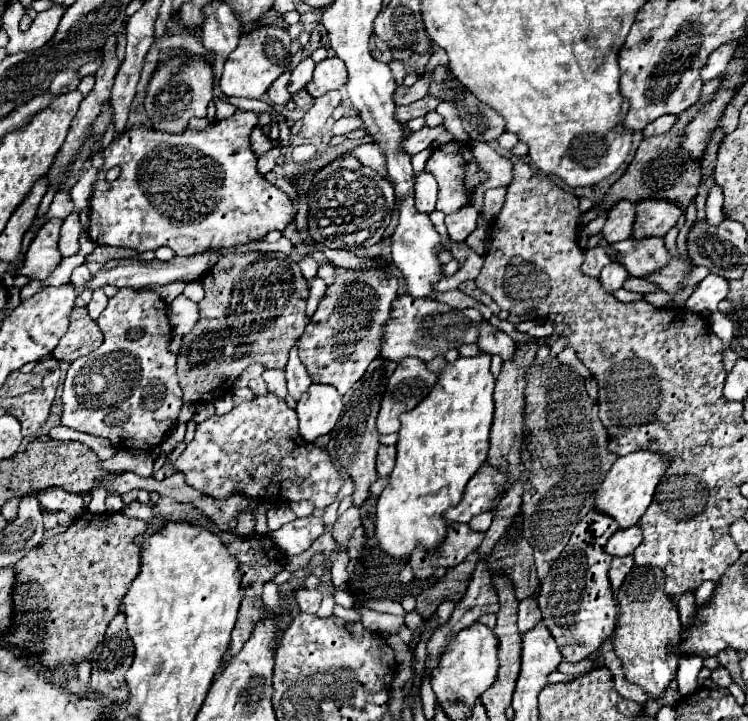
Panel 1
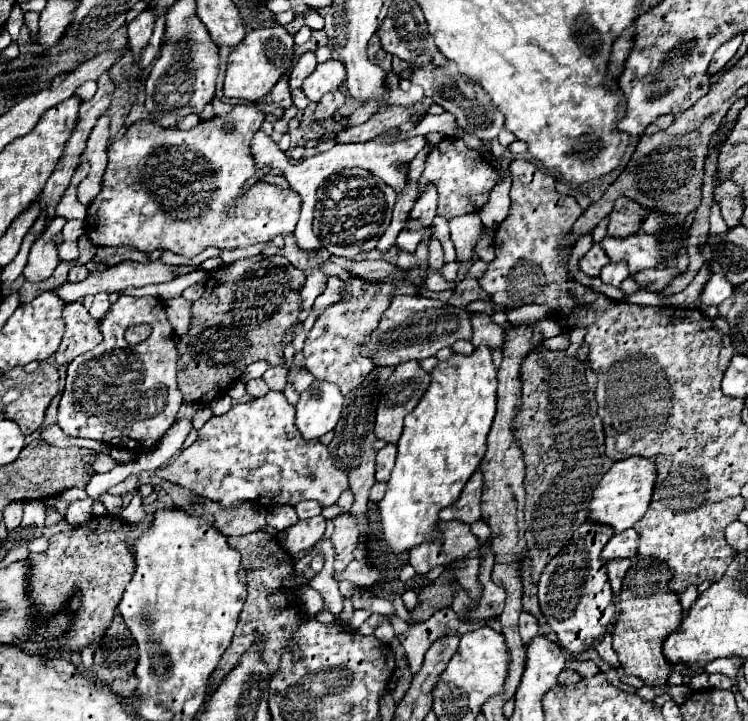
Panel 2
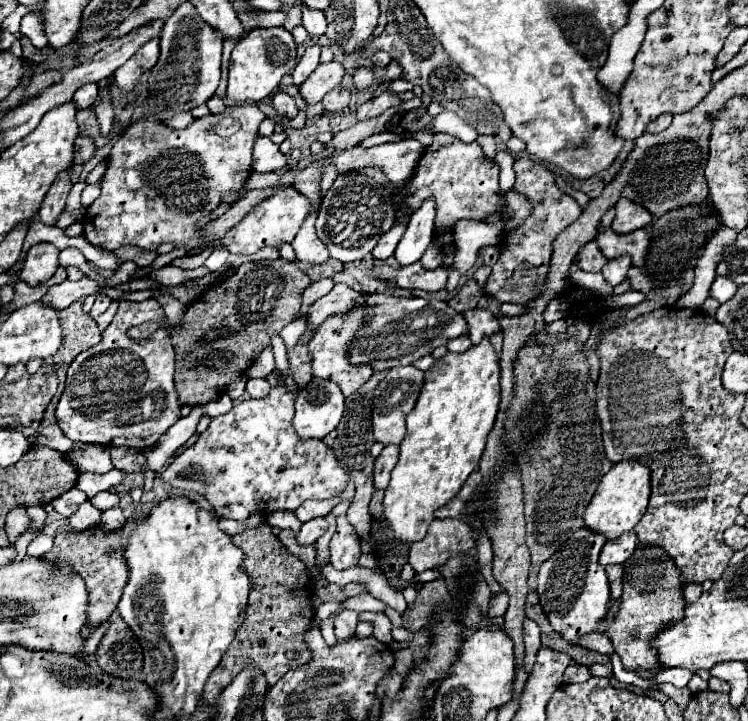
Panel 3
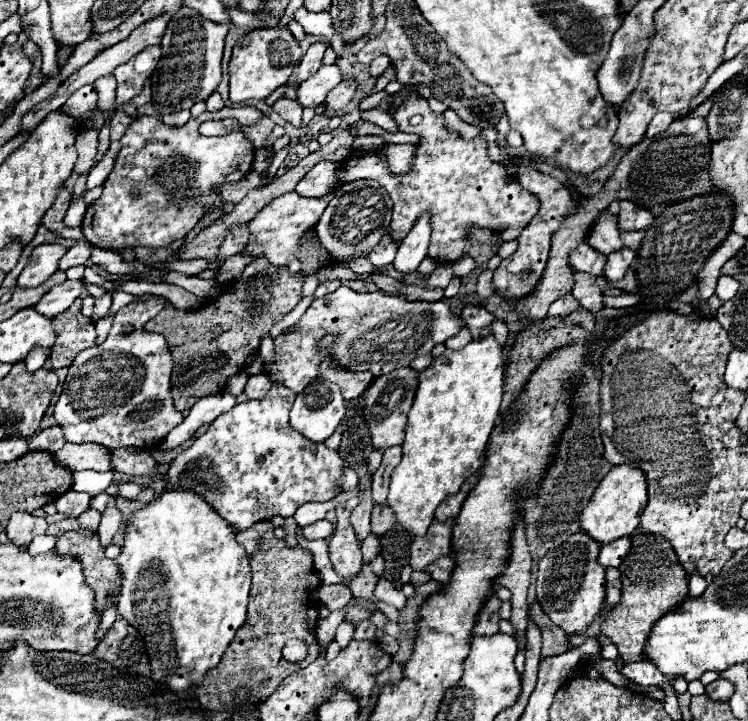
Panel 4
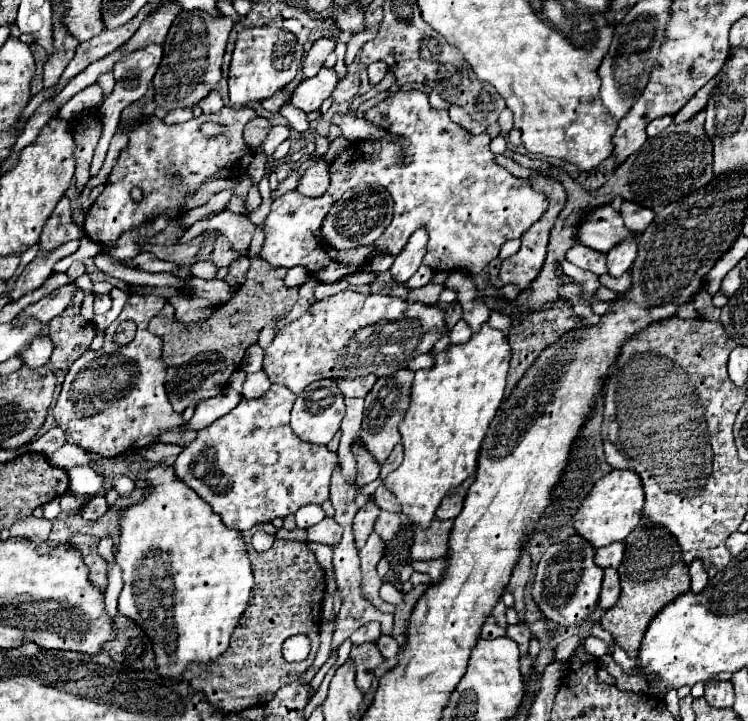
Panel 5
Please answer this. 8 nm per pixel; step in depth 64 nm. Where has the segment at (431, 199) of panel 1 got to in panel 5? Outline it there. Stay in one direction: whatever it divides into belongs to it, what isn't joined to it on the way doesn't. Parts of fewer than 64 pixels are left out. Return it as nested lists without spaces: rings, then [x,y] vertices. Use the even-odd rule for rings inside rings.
[[[418,228],[408,244],[404,246],[404,250],[396,256],[390,274],[394,276],[394,280],[398,284],[406,284],[406,280],[418,270],[418,266],[422,264],[422,258],[426,254],[426,244],[428,244],[428,232],[424,228]]]

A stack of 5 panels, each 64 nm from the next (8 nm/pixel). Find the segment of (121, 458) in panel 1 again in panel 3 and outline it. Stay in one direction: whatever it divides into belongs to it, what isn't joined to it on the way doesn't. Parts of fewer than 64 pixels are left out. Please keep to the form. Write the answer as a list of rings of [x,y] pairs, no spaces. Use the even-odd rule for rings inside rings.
[[[88,444],[88,446],[80,446],[80,448],[70,450],[68,456],[72,456],[72,460],[76,460],[76,468],[80,468],[80,472],[104,474],[112,468],[108,446]]]

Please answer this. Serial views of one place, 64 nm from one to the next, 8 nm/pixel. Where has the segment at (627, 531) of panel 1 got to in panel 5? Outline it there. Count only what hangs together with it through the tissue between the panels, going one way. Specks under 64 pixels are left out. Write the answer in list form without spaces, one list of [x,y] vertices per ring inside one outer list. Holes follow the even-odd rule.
[[[612,542],[608,546],[602,546],[596,550],[594,562],[602,568],[618,568],[624,558],[624,548],[626,548],[624,542]]]

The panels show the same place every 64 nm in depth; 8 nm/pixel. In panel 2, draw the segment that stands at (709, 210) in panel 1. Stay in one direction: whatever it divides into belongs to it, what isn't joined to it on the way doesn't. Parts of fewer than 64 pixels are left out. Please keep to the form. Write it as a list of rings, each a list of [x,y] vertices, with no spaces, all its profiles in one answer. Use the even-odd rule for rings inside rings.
[[[712,202],[712,208],[710,208],[710,232],[712,234],[724,234],[724,232],[728,232],[728,226],[724,224],[724,220],[720,216],[718,202]]]

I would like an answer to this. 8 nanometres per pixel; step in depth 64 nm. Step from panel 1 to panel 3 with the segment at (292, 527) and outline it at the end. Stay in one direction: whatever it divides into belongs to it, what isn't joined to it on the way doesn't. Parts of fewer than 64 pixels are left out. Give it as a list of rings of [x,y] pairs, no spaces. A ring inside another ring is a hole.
[[[314,518],[314,520],[308,520],[302,524],[300,532],[296,534],[296,542],[300,546],[308,546],[308,544],[314,544],[324,532],[326,532],[328,524],[324,518]]]

